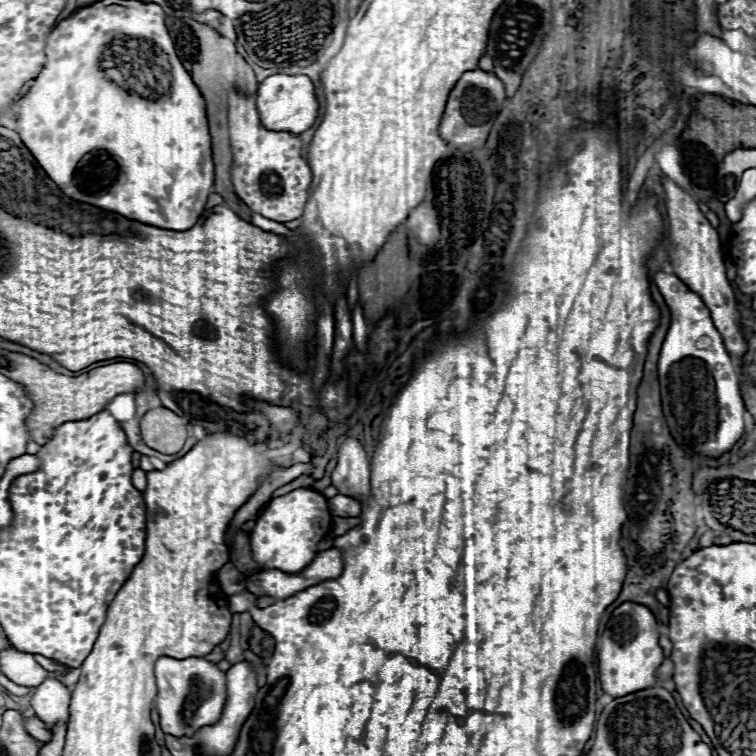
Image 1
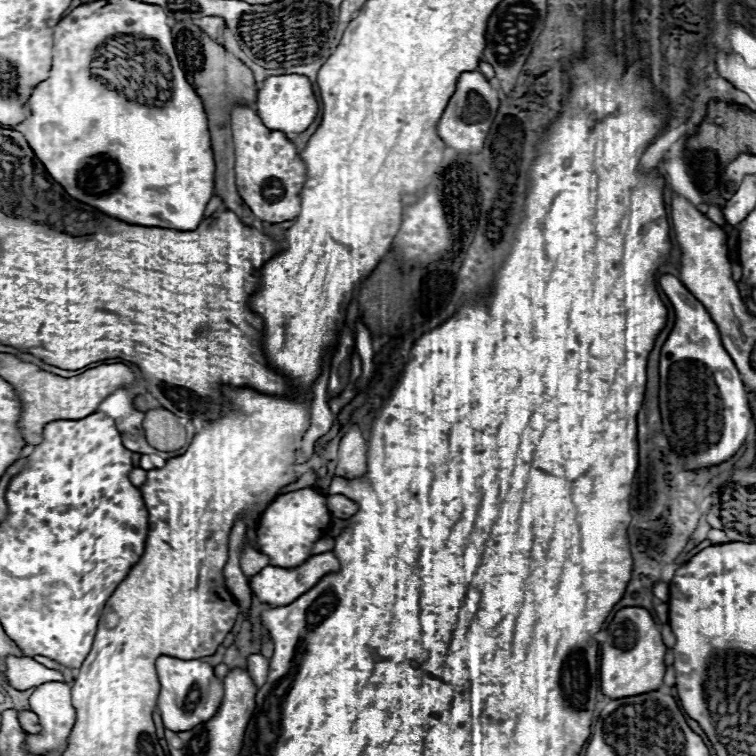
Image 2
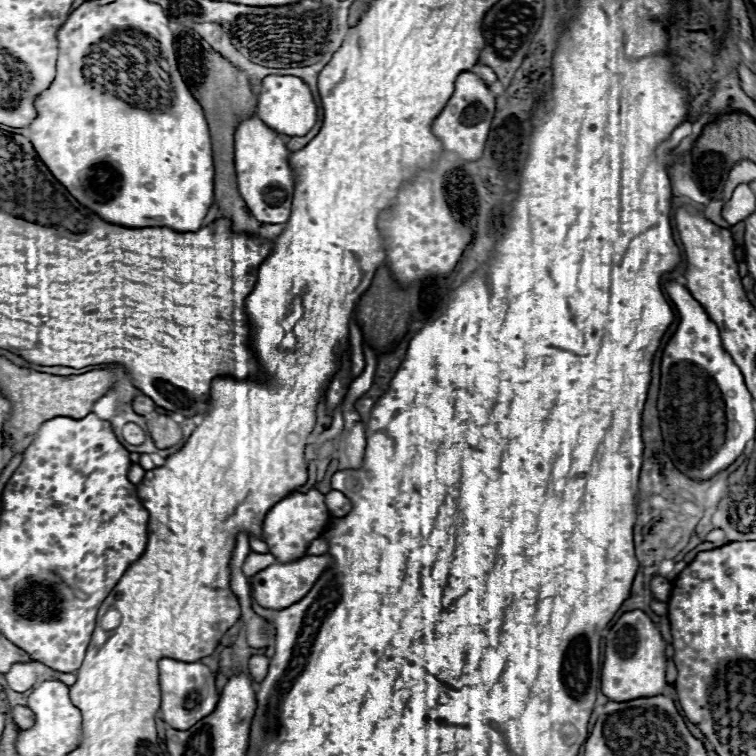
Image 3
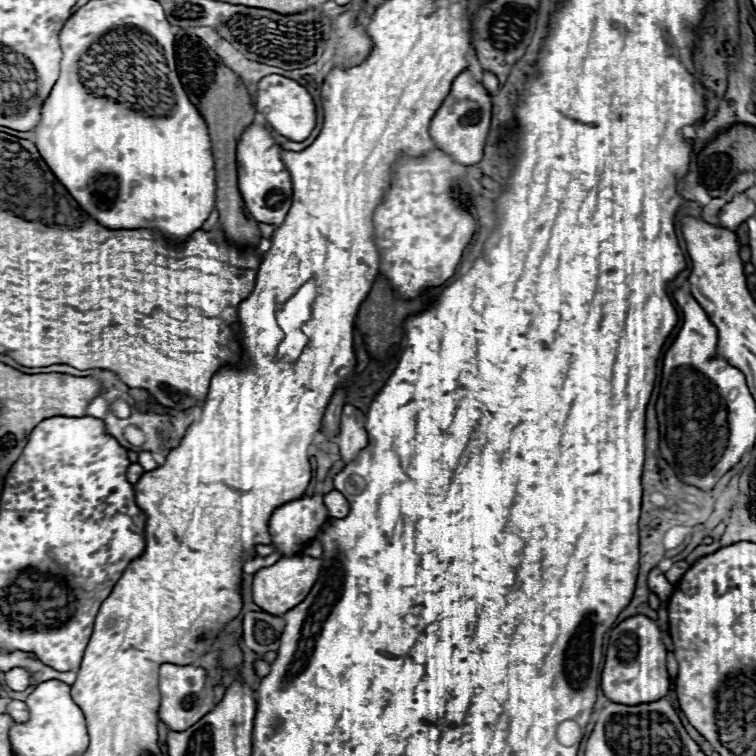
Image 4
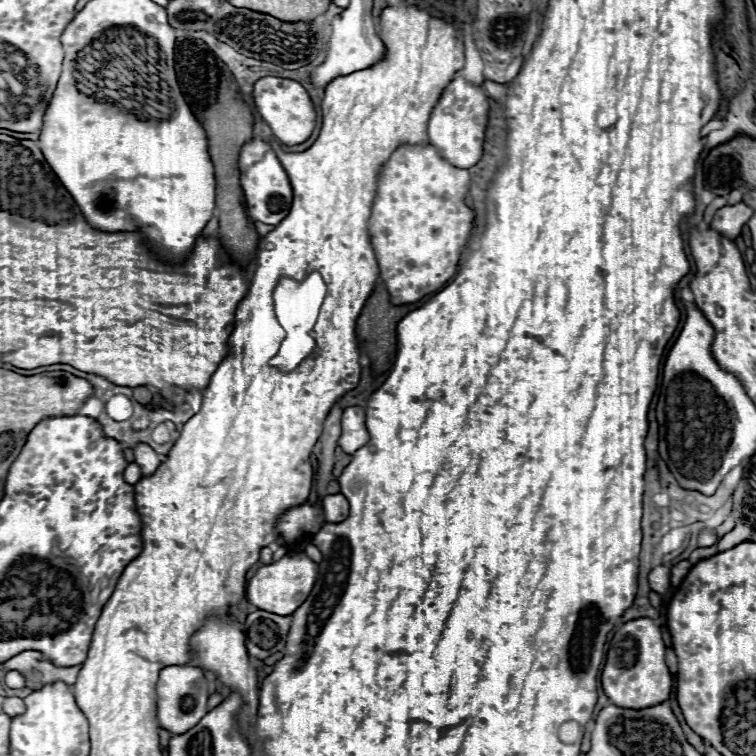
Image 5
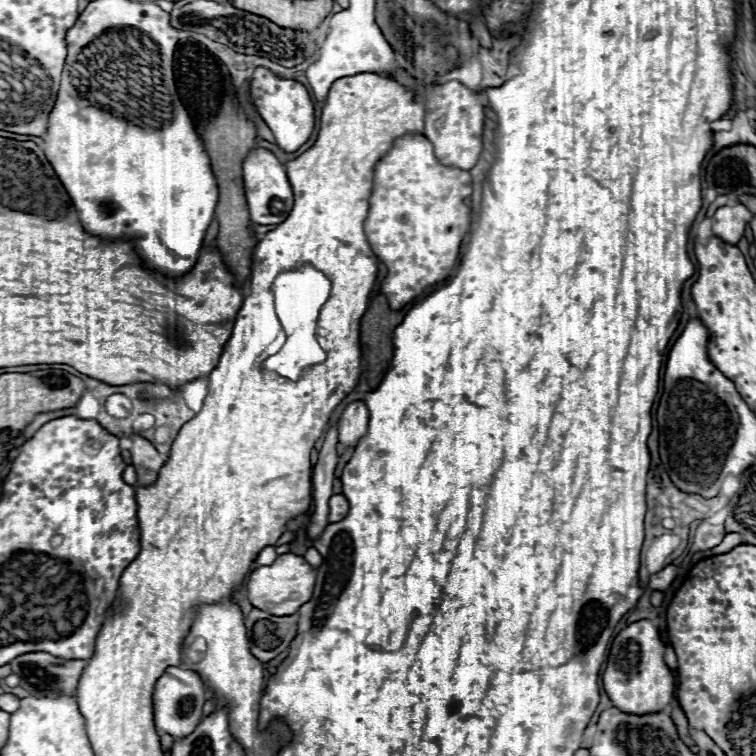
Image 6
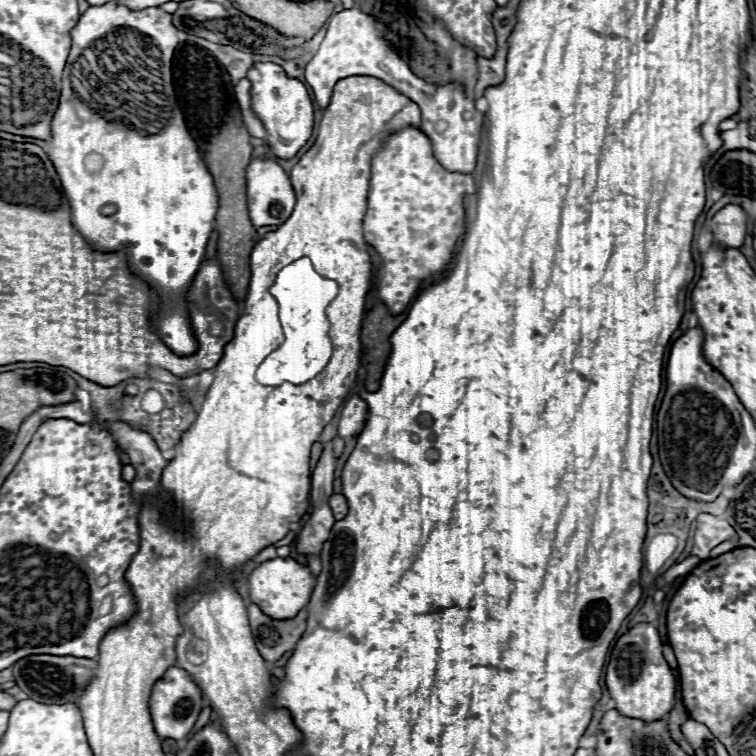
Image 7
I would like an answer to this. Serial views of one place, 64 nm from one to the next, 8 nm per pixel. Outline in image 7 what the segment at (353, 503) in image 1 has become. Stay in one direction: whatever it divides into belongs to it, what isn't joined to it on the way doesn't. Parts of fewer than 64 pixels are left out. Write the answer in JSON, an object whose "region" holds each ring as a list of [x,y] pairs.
{"region":[[[332,494],[330,496],[330,508],[332,508],[336,520],[342,520],[348,514],[348,504],[346,504],[346,498],[342,494]]]}

